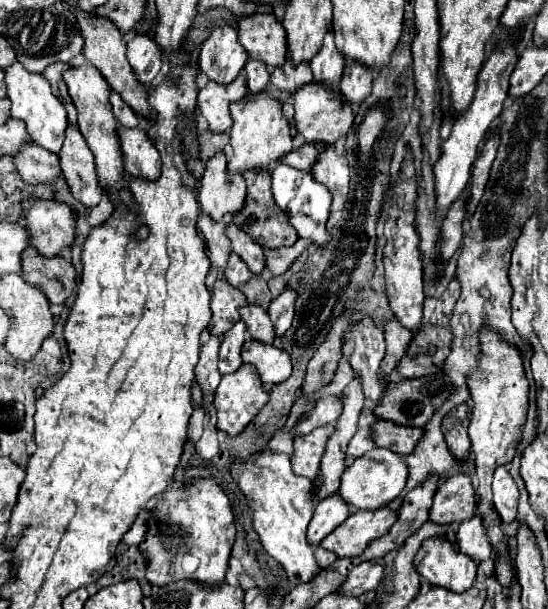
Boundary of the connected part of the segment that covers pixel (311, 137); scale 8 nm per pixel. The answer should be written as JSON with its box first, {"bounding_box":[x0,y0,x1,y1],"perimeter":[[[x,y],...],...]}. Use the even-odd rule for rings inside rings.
{"bounding_box":[293,83,355,145],"perimeter":[[[311,83],[293,95],[293,105],[295,105],[295,127],[309,145],[317,145],[317,143],[333,145],[337,139],[345,137],[353,127],[353,119],[355,119],[353,111],[349,105],[343,105],[343,101],[339,101],[339,91],[329,91],[323,89],[321,85]]]}

